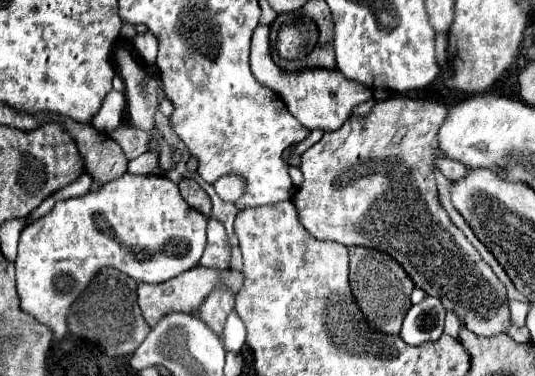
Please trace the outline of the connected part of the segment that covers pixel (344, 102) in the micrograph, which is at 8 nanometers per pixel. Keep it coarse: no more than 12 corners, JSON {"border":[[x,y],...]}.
{"border":[[253,33],[251,71],[307,129],[335,131],[373,97],[337,69],[283,71]]}

